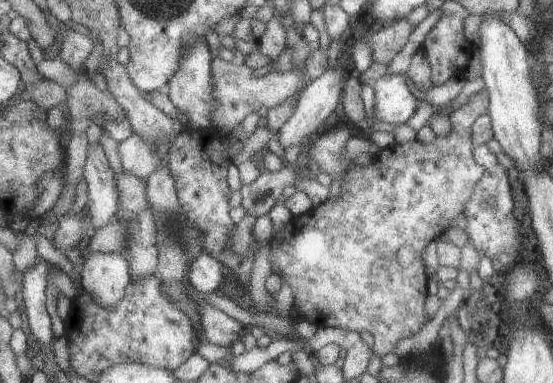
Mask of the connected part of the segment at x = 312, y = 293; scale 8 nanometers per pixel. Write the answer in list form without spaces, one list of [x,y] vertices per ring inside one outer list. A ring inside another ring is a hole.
[[[484,88],[480,92],[469,97],[465,105],[458,109],[454,109],[448,114],[451,117],[451,129],[447,137],[437,137],[433,143],[428,144],[418,140],[404,144],[396,143],[390,146],[390,148],[380,150],[378,155],[374,157],[374,160],[366,166],[362,166],[356,161],[353,161],[351,167],[341,180],[341,193],[337,197],[330,197],[327,201],[324,201],[324,204],[315,207],[311,212],[300,215],[299,217],[293,217],[293,220],[286,224],[284,230],[275,233],[273,241],[268,244],[271,246],[271,263],[273,267],[280,272],[283,280],[288,286],[292,288],[295,310],[297,310],[296,315],[299,319],[313,322],[317,324],[319,328],[340,327],[351,331],[369,332],[374,338],[374,346],[372,349],[380,358],[385,354],[392,353],[394,346],[396,346],[402,338],[414,336],[414,334],[420,332],[420,329],[430,320],[425,306],[425,302],[429,295],[428,285],[430,276],[426,275],[426,270],[424,269],[422,250],[424,250],[432,240],[438,238],[438,236],[450,227],[454,218],[457,220],[462,218],[465,206],[467,202],[471,200],[475,186],[485,173],[484,167],[480,166],[475,159],[473,126],[480,117],[489,112],[490,101],[489,92]],[[408,245],[414,251],[416,258],[408,266],[400,266],[400,262],[398,262],[398,252],[400,252],[402,246]]]

